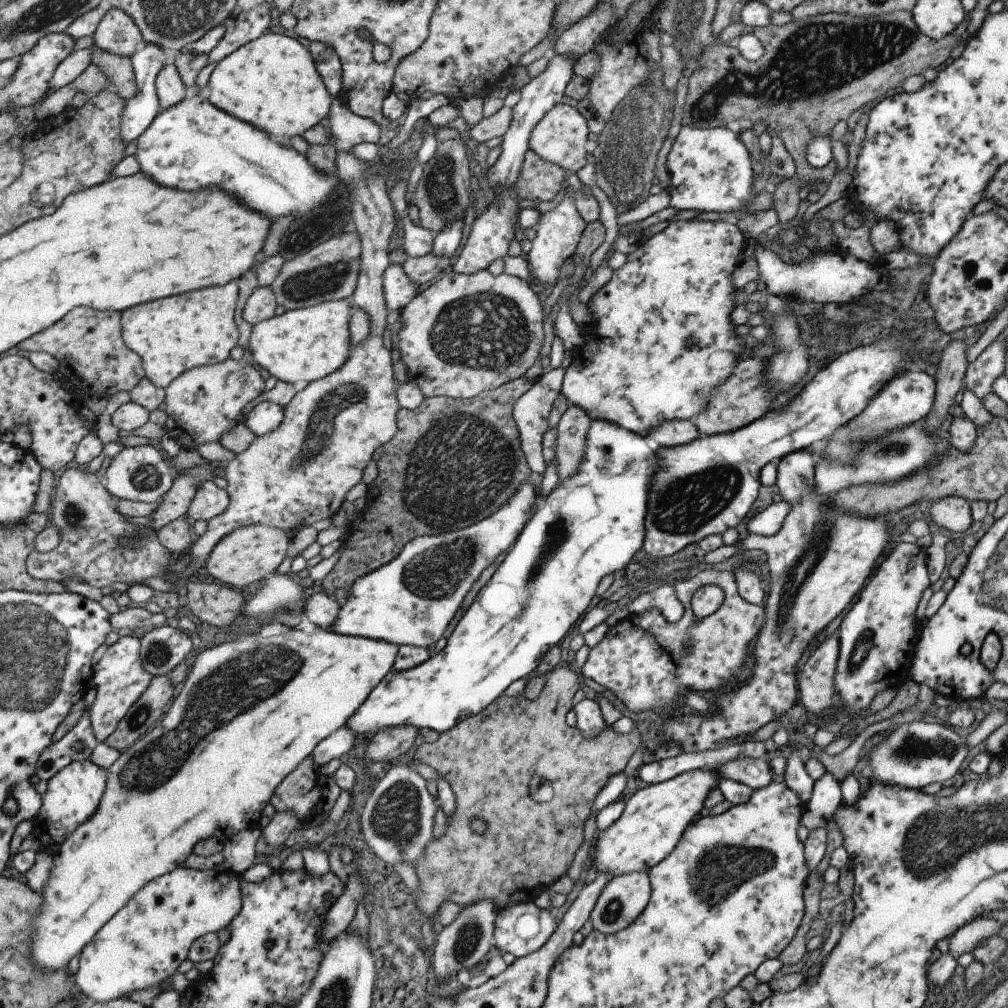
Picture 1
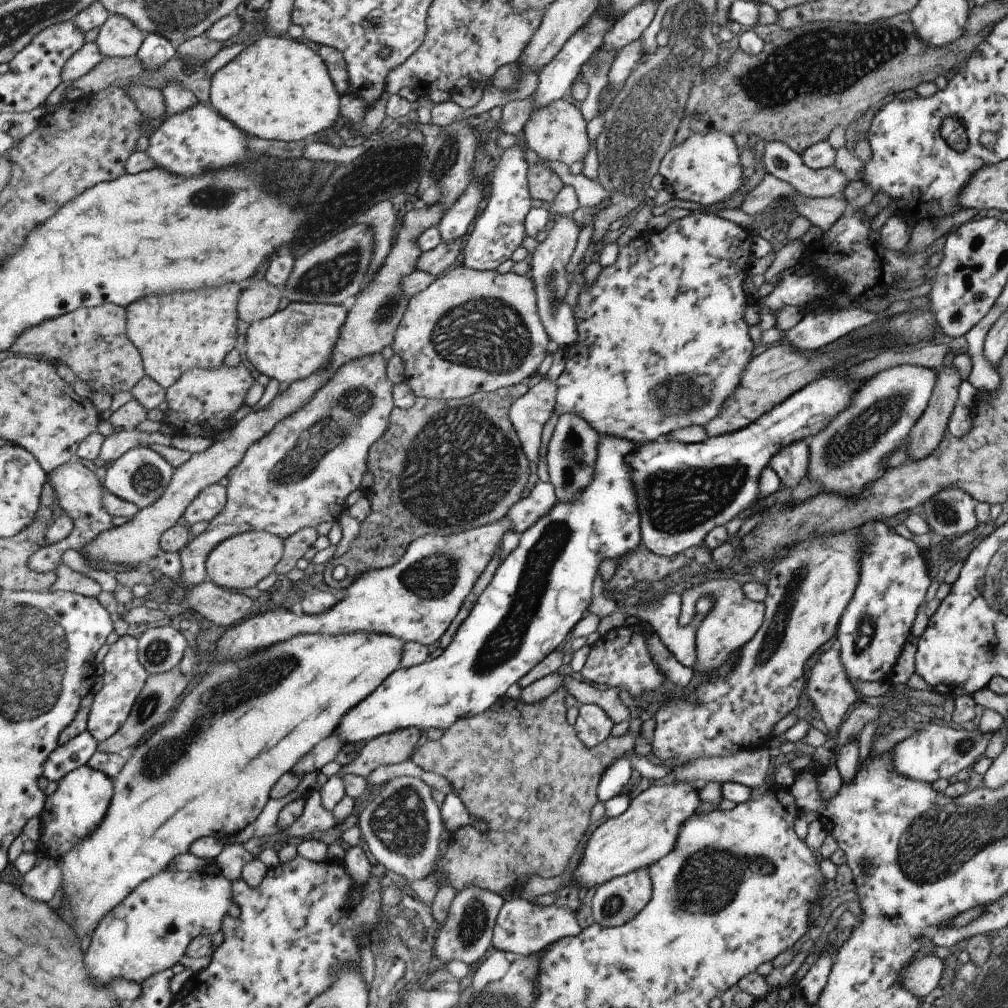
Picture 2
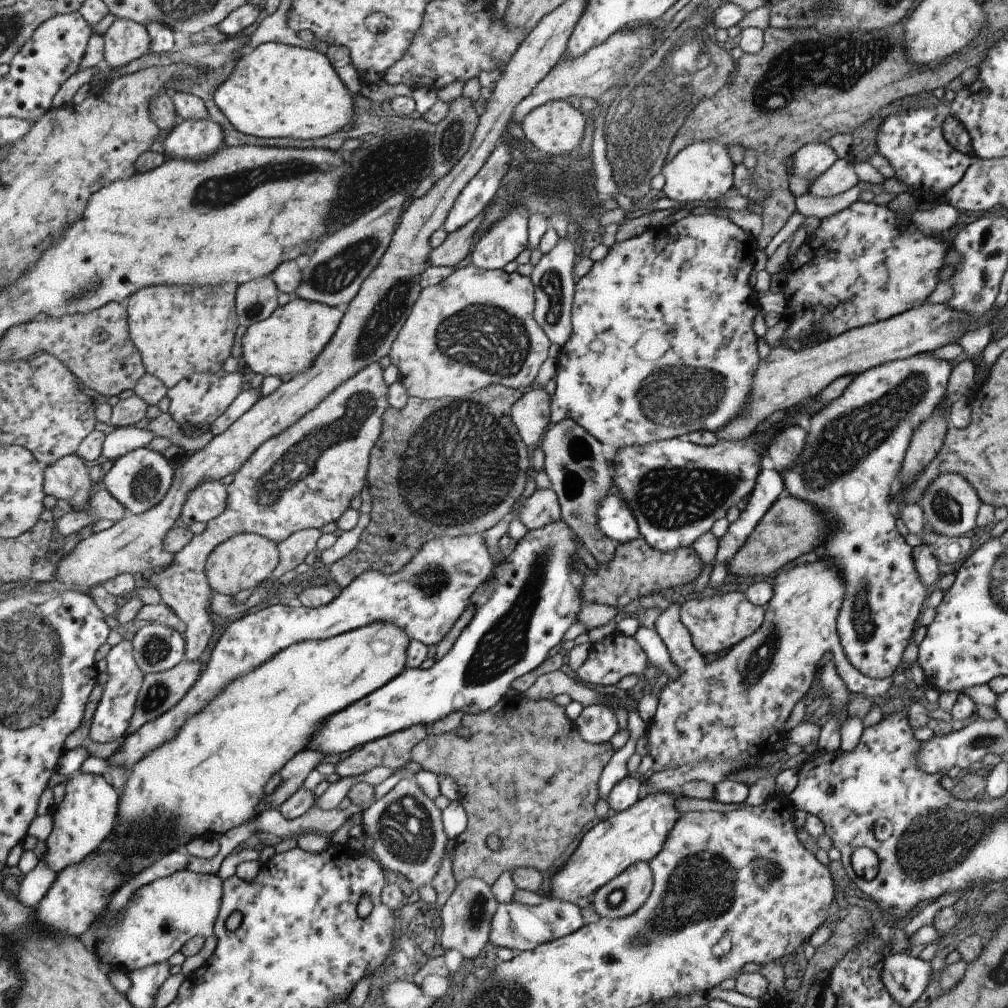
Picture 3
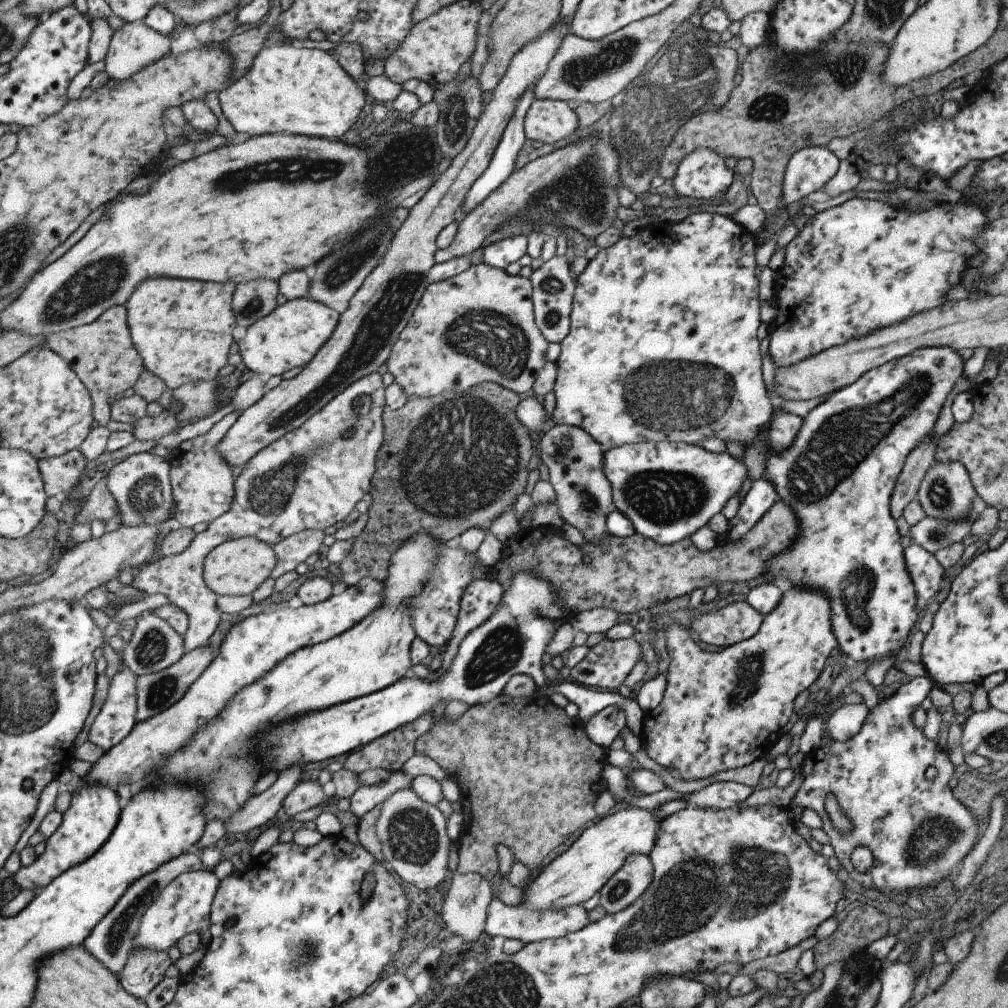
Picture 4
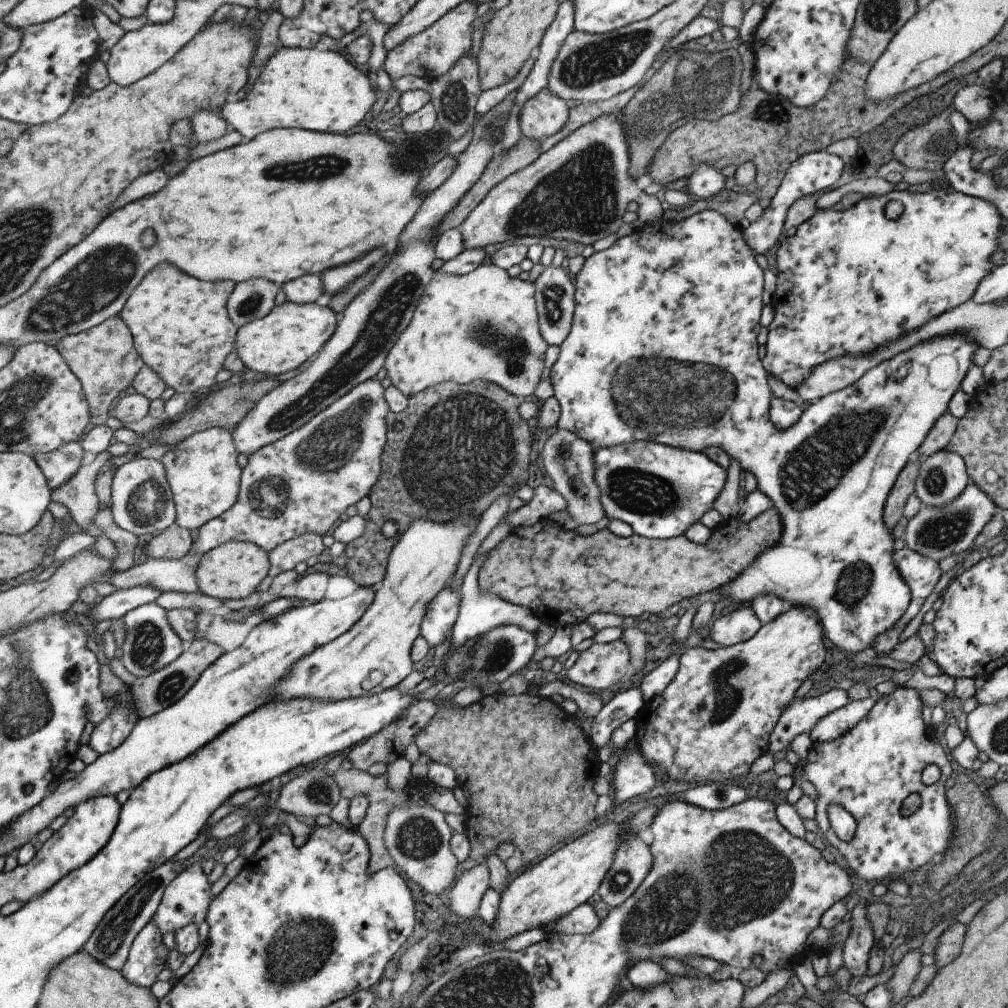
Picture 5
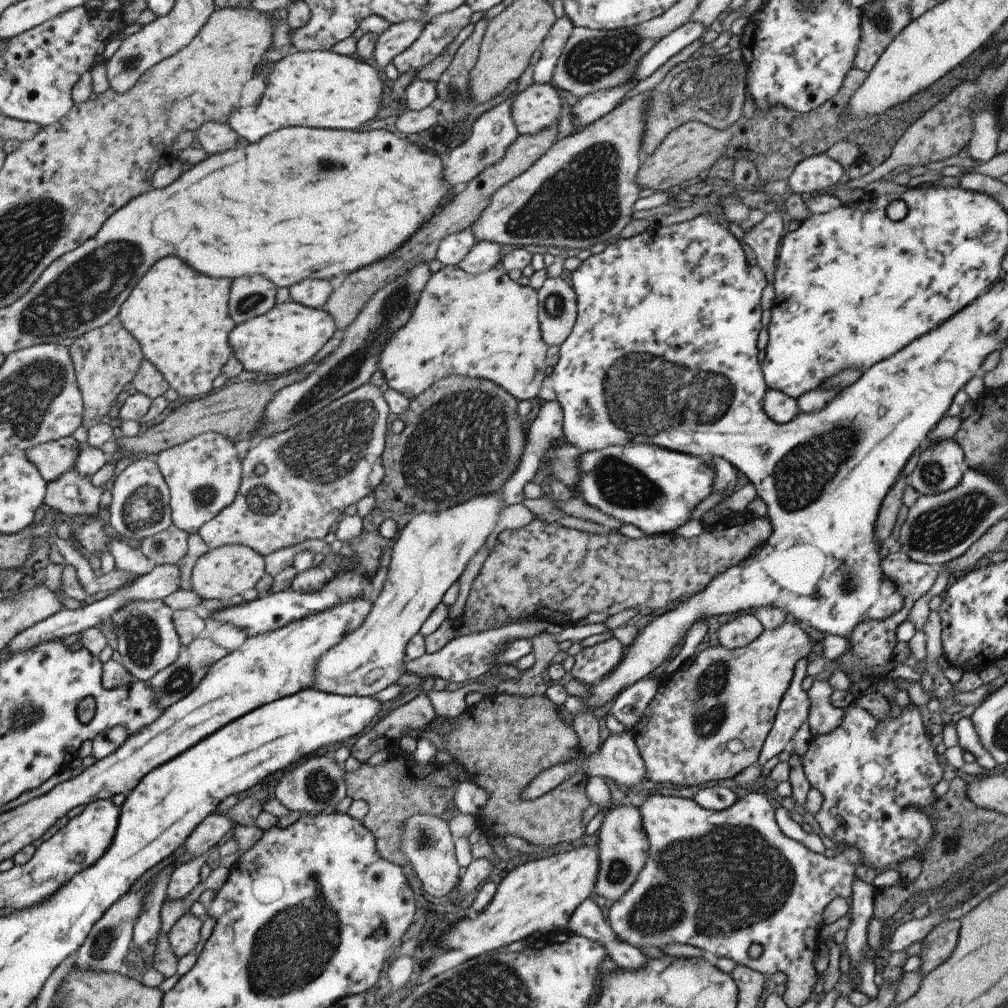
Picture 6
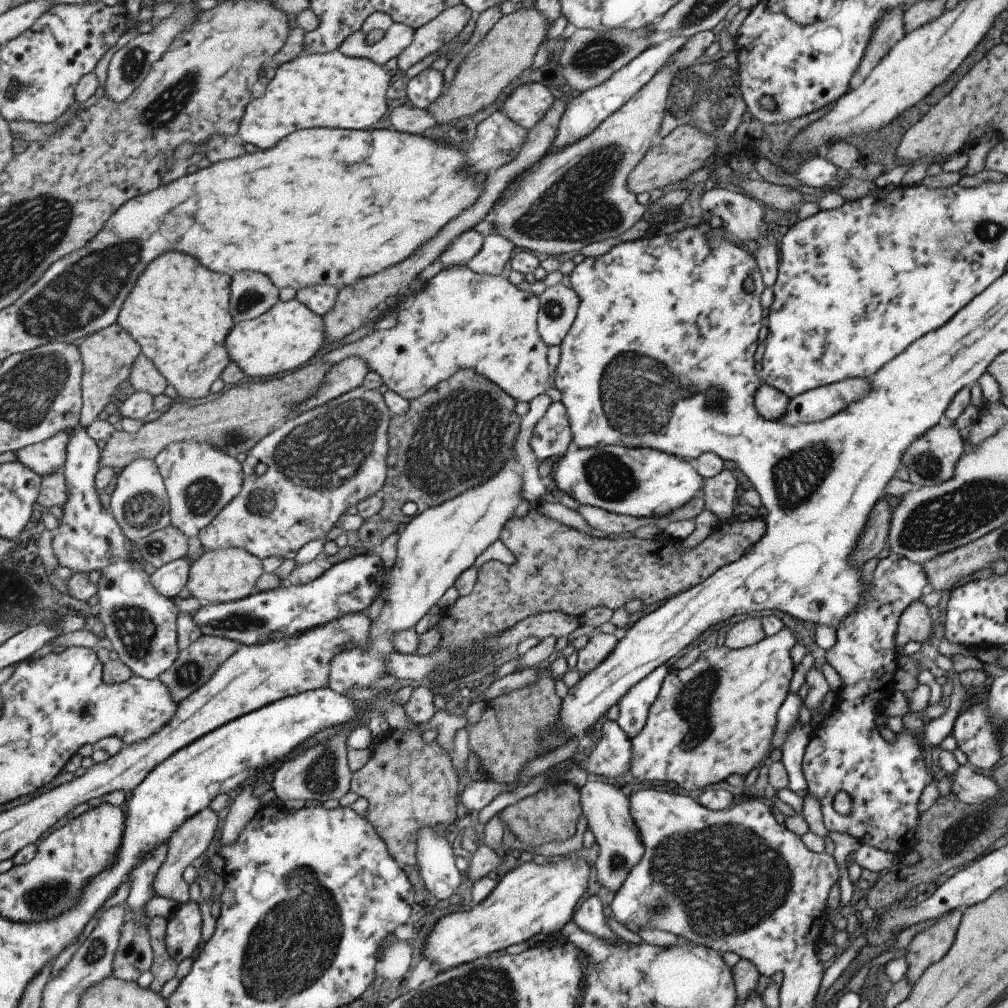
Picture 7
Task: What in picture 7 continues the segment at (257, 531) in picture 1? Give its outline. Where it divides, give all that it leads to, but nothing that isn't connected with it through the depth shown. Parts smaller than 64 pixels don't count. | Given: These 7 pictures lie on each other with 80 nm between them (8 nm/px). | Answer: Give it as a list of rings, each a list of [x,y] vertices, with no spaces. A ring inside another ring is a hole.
[[[231,547],[205,551],[190,564],[184,586],[197,600],[207,600],[207,604],[228,603],[256,593],[257,578],[263,574],[262,562],[246,550]]]

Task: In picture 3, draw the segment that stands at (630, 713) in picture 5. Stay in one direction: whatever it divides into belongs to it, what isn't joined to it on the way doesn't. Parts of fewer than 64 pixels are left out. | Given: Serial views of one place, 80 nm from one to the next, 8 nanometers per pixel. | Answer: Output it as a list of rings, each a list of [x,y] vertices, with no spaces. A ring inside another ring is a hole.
[[[607,705],[582,707],[574,723],[581,738],[588,743],[607,743],[619,730],[614,710]]]

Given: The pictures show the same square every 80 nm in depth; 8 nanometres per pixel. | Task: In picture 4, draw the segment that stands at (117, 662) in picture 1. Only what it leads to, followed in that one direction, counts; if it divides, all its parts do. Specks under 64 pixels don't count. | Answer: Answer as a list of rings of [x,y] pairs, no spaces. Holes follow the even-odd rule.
[[[124,664],[123,670],[110,678],[108,695],[104,705],[99,709],[88,732],[88,741],[101,750],[109,750],[115,746],[133,728],[136,723],[136,698],[134,691],[135,675]]]

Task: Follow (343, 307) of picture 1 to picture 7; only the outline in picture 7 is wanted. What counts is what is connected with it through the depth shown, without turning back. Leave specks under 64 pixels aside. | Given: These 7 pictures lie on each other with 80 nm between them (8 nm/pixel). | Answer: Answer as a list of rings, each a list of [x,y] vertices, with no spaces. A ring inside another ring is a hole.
[[[297,299],[277,301],[257,318],[233,323],[224,338],[228,359],[244,375],[267,378],[311,362],[323,351],[323,319]]]

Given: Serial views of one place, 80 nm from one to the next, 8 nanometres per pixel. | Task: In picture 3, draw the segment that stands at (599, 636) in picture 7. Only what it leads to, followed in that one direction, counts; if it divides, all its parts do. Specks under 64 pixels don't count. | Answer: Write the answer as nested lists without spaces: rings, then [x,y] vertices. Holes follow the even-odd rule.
[[[612,632],[591,644],[584,662],[574,672],[585,684],[613,686],[627,674],[641,676],[645,665],[637,641]]]

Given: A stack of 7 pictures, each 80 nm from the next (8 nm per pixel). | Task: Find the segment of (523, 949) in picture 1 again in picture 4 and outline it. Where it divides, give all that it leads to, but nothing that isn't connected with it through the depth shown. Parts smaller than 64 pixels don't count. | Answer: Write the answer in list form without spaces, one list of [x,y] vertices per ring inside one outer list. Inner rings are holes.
[[[491,896],[486,906],[483,931],[491,937],[499,935],[503,936],[503,938],[514,938],[522,944],[527,944],[541,939],[556,939],[578,931],[589,924],[587,919],[587,908],[581,905],[533,913],[532,911],[505,905],[497,897]]]

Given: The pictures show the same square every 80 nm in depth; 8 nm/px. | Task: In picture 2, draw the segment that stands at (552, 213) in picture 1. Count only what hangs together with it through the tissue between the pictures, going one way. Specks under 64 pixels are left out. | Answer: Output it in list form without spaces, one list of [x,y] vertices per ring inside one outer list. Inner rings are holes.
[[[571,216],[557,218],[547,232],[547,237],[536,247],[535,252],[528,256],[530,269],[528,276],[531,279],[536,294],[536,309],[539,320],[549,340],[553,340],[562,350],[576,339],[575,321],[569,304],[565,302],[565,292],[569,288],[570,279],[567,278],[567,264],[573,254],[577,240],[578,228],[571,221]]]

